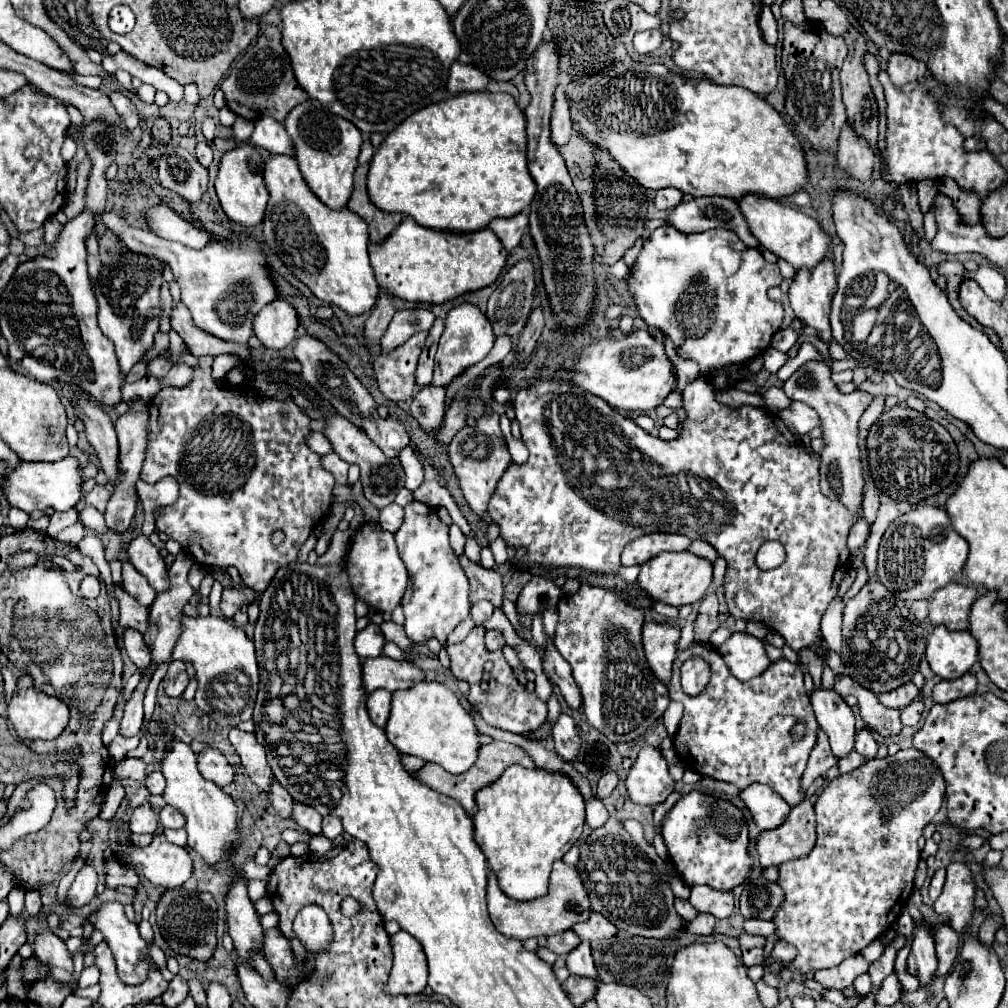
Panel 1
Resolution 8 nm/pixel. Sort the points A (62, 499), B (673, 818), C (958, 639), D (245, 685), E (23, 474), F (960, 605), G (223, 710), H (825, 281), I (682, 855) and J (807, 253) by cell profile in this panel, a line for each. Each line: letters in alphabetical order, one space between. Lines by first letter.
A E
B I
C
D G
F
H
J

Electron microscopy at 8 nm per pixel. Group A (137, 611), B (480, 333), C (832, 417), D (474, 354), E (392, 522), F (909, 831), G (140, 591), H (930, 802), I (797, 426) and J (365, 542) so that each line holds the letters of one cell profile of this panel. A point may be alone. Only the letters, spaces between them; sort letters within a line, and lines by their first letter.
A
B D
C
E
F H
G
I
J

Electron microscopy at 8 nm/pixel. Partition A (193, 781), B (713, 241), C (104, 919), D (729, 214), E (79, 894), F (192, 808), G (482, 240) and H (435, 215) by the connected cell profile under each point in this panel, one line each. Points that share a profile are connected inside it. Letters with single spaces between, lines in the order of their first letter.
A F
B
C
D
E
G
H

